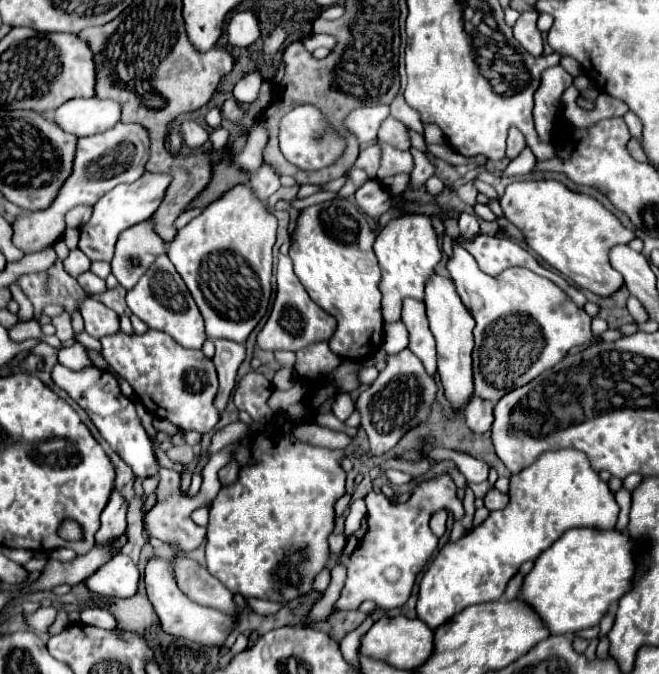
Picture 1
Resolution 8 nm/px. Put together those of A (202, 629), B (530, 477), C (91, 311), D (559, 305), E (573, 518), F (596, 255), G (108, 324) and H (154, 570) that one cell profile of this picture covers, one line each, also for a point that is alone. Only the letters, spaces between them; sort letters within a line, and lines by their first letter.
A H
B E
C G
D
F

